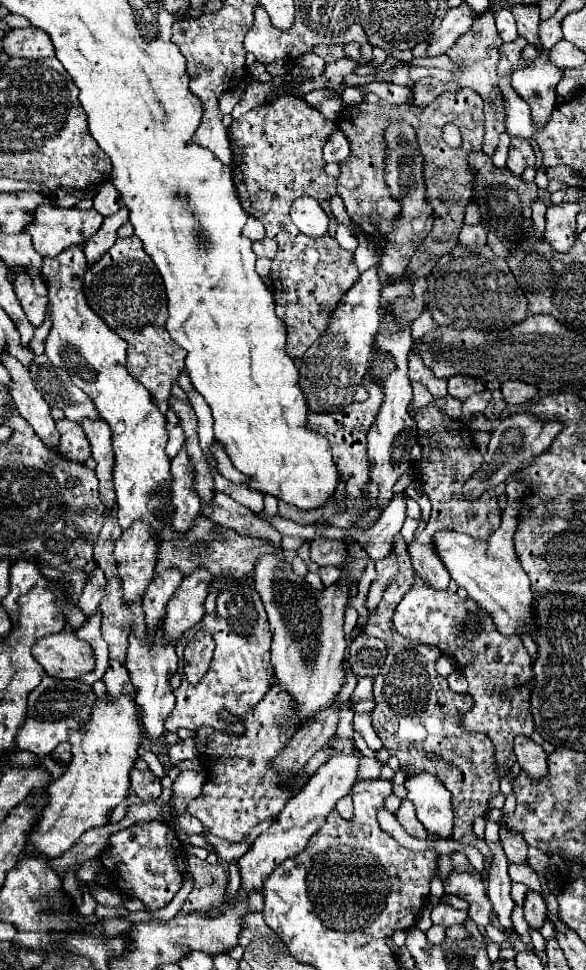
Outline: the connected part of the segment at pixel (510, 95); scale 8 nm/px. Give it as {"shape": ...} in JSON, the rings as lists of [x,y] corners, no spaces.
{"shape":[[[513,72],[509,74],[503,74],[499,78],[499,90],[503,94],[503,100],[505,100],[505,114],[507,114],[507,132],[511,136],[523,136],[523,134],[529,134],[531,136],[531,108],[529,104],[513,90],[511,86],[511,76]]]}

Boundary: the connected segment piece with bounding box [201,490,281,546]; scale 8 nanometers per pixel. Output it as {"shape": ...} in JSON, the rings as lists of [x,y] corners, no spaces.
{"shape":[[[213,492],[211,502],[203,502],[203,514],[217,524],[223,524],[227,528],[237,530],[239,534],[257,536],[257,538],[269,538],[275,546],[281,544],[281,534],[271,526],[269,520],[261,520],[255,514],[251,514],[249,508],[235,502],[231,496],[223,492]]]}

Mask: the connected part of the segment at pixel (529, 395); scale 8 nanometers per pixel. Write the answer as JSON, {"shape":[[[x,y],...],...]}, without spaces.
{"shape":[[[507,380],[501,386],[501,392],[509,404],[523,404],[533,400],[539,394],[539,388],[521,380]]]}

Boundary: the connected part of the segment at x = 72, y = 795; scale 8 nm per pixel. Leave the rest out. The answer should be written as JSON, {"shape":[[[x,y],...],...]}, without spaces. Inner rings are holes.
{"shape":[[[129,696],[111,698],[109,704],[105,704],[101,700],[97,700],[97,702],[99,704],[93,710],[91,722],[85,724],[85,732],[69,734],[73,760],[71,760],[67,772],[59,780],[53,780],[49,784],[49,788],[47,788],[49,804],[43,808],[37,832],[33,832],[27,840],[27,844],[37,844],[37,848],[41,848],[41,852],[45,852],[45,856],[51,856],[51,858],[59,858],[61,854],[65,854],[87,830],[105,826],[109,822],[109,816],[115,810],[115,806],[121,804],[129,796],[129,770],[133,768],[133,764],[137,760],[137,748],[141,744],[139,710],[137,710],[133,698],[129,698]]]}

